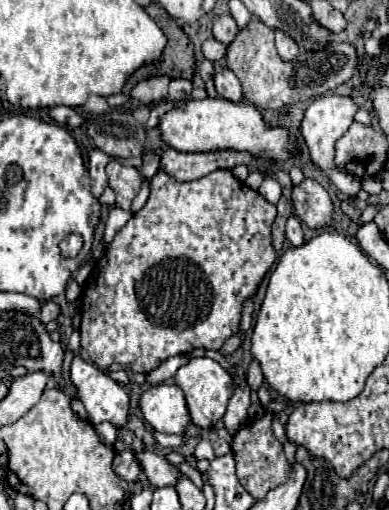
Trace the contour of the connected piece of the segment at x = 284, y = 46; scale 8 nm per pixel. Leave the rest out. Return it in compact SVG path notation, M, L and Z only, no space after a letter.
M274 30L274 32L276 32L276 48L278 48L280 58L292 60L298 54L298 44L286 32L282 32L282 30Z

